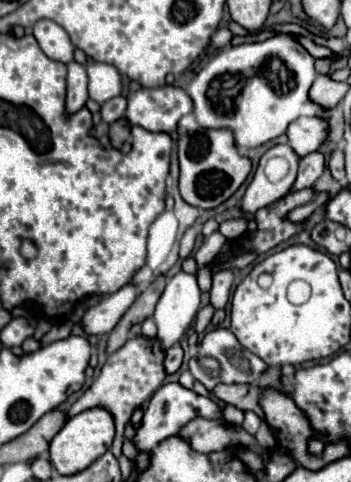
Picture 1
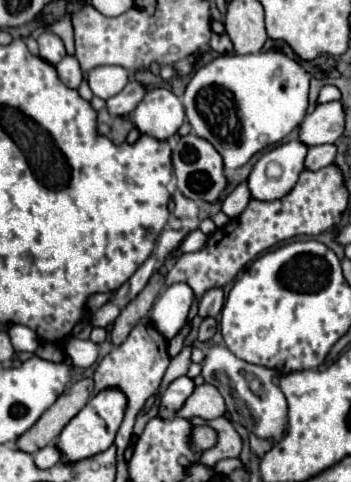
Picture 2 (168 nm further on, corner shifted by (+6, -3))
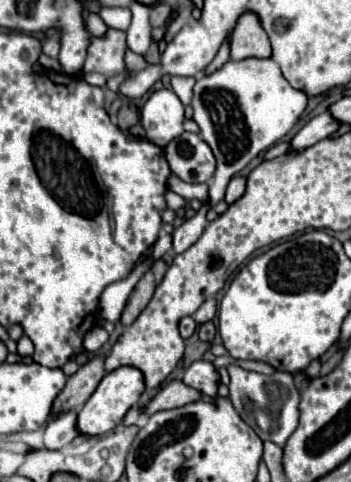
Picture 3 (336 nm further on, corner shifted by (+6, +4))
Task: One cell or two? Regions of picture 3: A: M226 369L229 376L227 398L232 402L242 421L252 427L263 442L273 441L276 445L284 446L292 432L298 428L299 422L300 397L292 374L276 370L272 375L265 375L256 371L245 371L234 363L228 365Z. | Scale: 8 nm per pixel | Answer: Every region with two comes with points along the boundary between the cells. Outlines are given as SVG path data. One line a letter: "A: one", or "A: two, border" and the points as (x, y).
A: one

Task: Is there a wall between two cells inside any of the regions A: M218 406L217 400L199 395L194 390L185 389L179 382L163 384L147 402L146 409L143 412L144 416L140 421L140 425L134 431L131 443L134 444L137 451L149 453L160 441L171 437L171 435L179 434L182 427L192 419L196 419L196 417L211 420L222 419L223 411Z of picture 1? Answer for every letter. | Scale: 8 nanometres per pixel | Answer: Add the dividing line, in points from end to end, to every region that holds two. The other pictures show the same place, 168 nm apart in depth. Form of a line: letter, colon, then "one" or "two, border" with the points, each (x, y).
A: one

